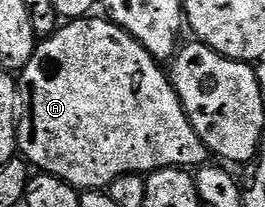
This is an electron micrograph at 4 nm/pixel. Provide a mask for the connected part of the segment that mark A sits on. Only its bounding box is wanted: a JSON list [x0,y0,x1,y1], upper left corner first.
[16,17,210,191]

